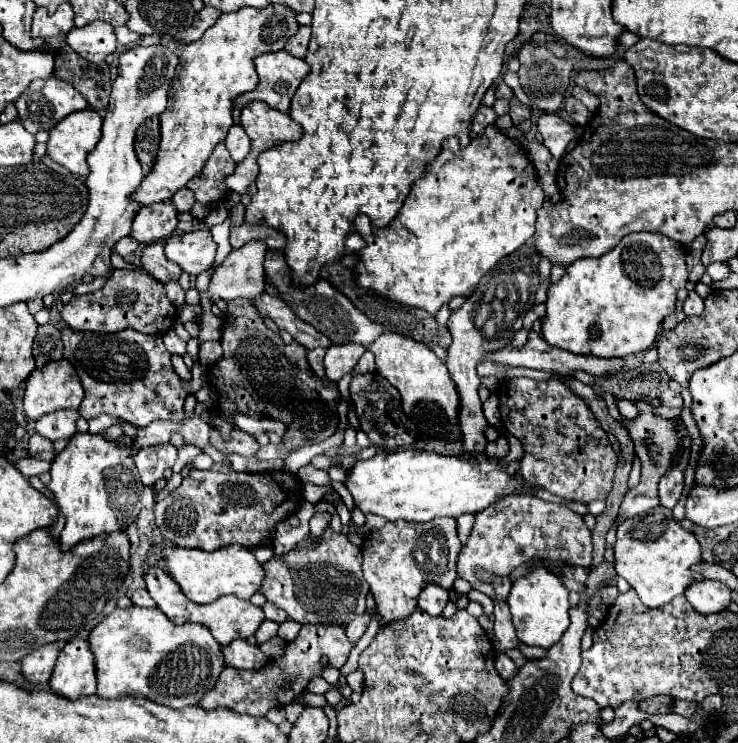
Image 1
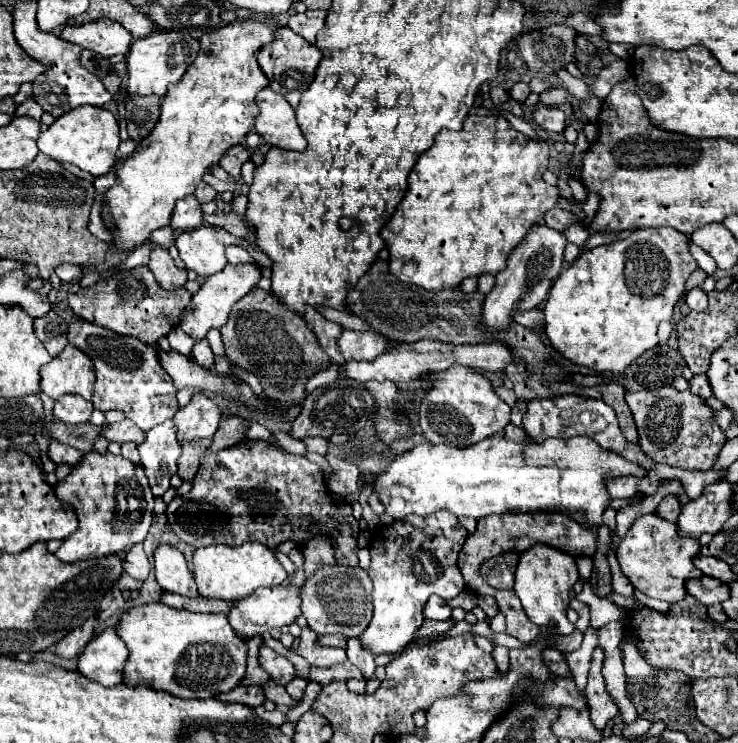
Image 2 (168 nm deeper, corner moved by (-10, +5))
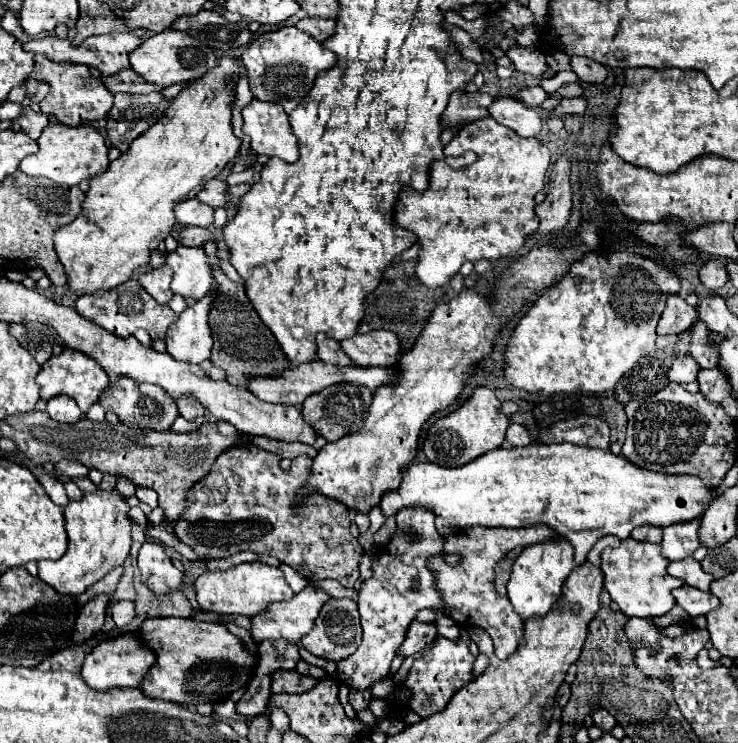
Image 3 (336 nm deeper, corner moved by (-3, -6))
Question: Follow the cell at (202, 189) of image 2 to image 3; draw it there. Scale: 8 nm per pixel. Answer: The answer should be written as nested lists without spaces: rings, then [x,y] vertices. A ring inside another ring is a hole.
[[[211,179],[211,181],[205,183],[203,189],[197,193],[197,199],[199,199],[201,203],[213,207],[213,209],[215,209],[215,207],[223,207],[223,205],[227,203],[227,199],[229,199],[227,187],[225,187],[225,183],[219,181],[219,179]]]

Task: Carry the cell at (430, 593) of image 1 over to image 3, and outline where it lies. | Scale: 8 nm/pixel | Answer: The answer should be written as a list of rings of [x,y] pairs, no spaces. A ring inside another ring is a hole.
[[[413,621],[411,627],[409,627],[409,635],[405,637],[405,643],[401,645],[401,651],[397,651],[397,655],[401,655],[401,657],[415,655],[427,643],[431,643],[435,637],[437,637],[435,623],[419,623],[419,621]]]

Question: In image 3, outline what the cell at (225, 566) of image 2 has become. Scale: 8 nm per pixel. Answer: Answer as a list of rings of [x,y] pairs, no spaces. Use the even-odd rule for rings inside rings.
[[[261,561],[241,563],[227,571],[209,571],[205,569],[195,579],[197,603],[203,611],[215,611],[219,615],[247,615],[253,617],[261,613],[273,601],[285,601],[293,597],[291,587],[287,585],[283,573],[275,567],[269,567]]]

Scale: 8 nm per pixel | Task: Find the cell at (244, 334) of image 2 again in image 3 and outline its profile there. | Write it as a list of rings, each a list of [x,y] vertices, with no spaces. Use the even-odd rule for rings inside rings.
[[[213,271],[215,281],[221,285],[221,293],[217,295],[211,311],[211,331],[213,331],[213,351],[211,361],[227,373],[227,381],[239,387],[247,387],[253,375],[257,377],[273,377],[285,369],[291,369],[293,363],[283,355],[281,345],[273,337],[273,333],[259,319],[257,311],[249,303],[245,287],[227,279],[223,271]]]

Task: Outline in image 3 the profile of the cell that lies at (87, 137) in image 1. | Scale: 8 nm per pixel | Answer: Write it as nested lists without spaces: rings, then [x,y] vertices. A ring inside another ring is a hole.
[[[51,123],[39,137],[39,151],[27,155],[21,161],[21,171],[33,177],[47,177],[61,185],[79,185],[83,179],[91,179],[107,171],[109,167],[109,147],[105,137],[91,127],[89,123],[79,125],[65,125],[65,123]]]

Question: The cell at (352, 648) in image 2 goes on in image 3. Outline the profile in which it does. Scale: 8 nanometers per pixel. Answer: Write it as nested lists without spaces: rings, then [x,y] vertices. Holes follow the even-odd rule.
[[[351,689],[351,691],[349,691],[349,703],[353,705],[355,711],[367,707],[367,703],[371,701],[371,697],[373,697],[373,695],[371,695],[371,689],[365,689],[365,691],[357,691],[357,689],[353,691],[353,689]]]

